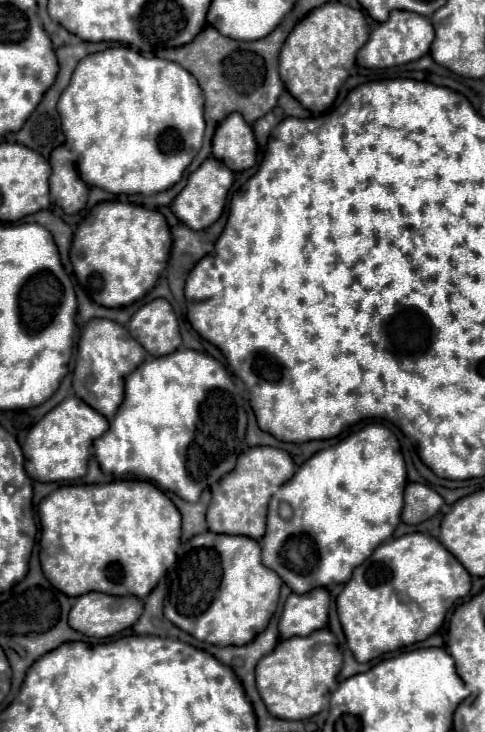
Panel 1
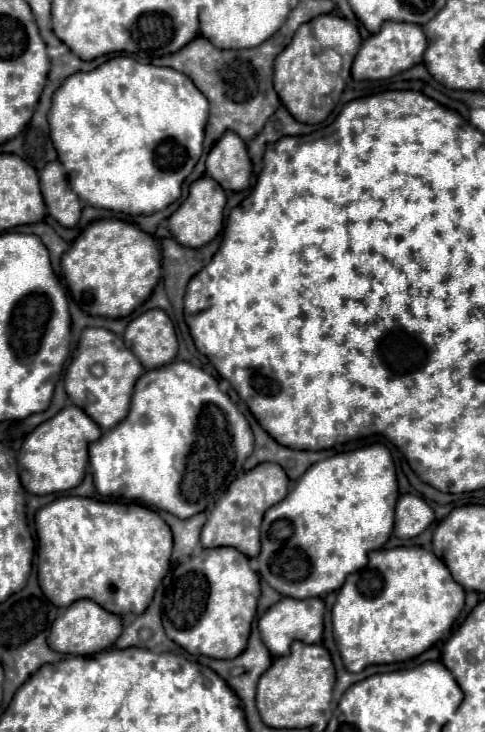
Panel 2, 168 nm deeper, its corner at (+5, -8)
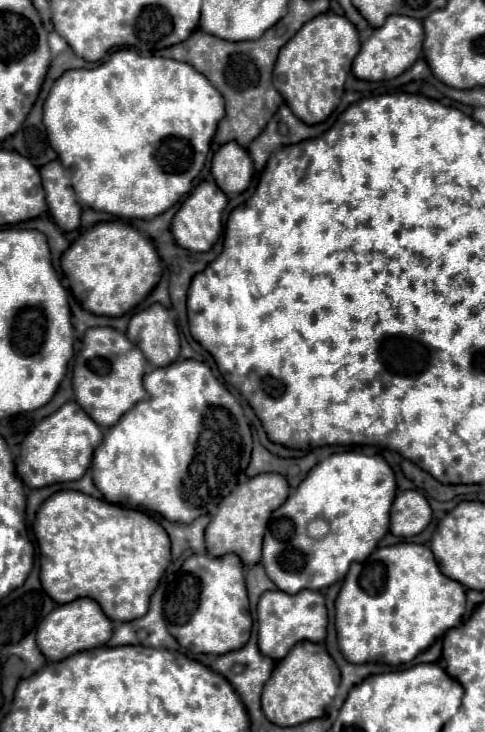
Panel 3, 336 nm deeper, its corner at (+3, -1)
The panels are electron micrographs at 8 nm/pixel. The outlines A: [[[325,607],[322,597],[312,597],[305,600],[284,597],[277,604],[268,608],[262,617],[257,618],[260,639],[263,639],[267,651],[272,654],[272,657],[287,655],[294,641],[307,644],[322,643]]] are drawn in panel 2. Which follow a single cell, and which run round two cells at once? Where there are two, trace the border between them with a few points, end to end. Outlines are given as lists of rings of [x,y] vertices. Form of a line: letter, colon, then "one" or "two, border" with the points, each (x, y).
A: one

